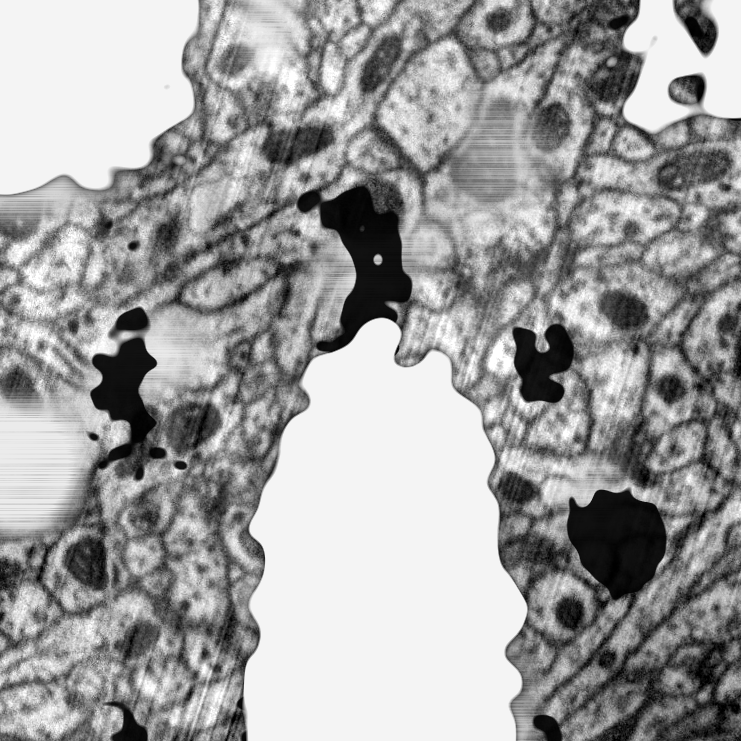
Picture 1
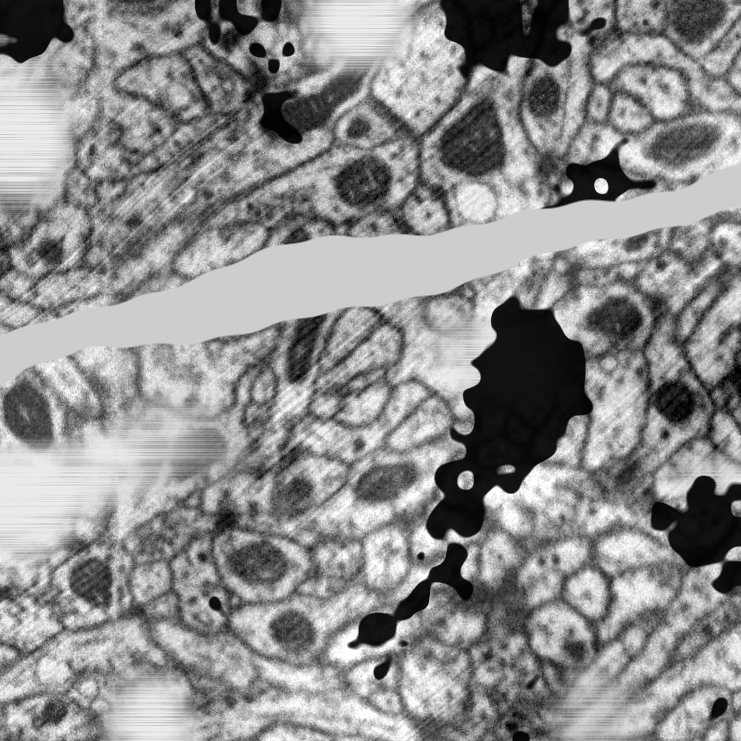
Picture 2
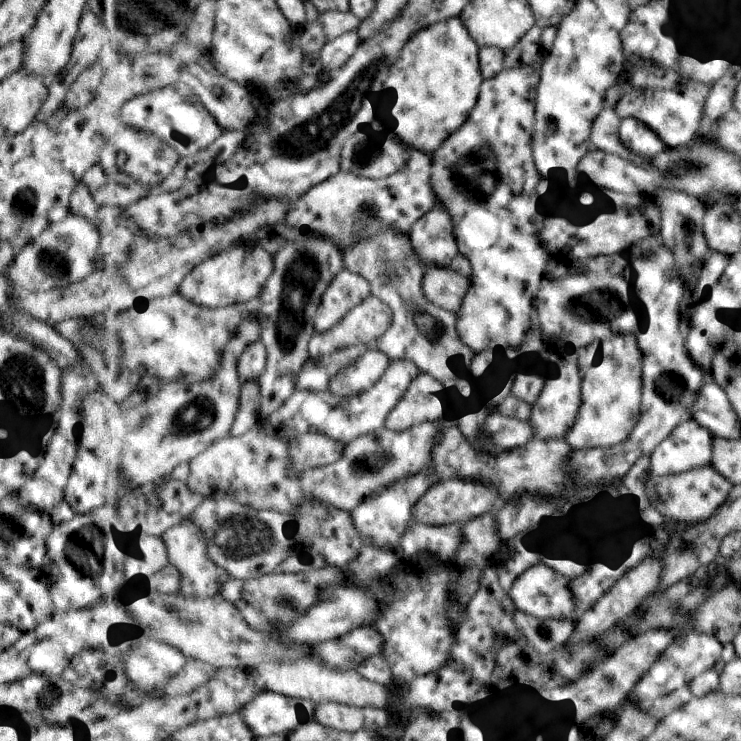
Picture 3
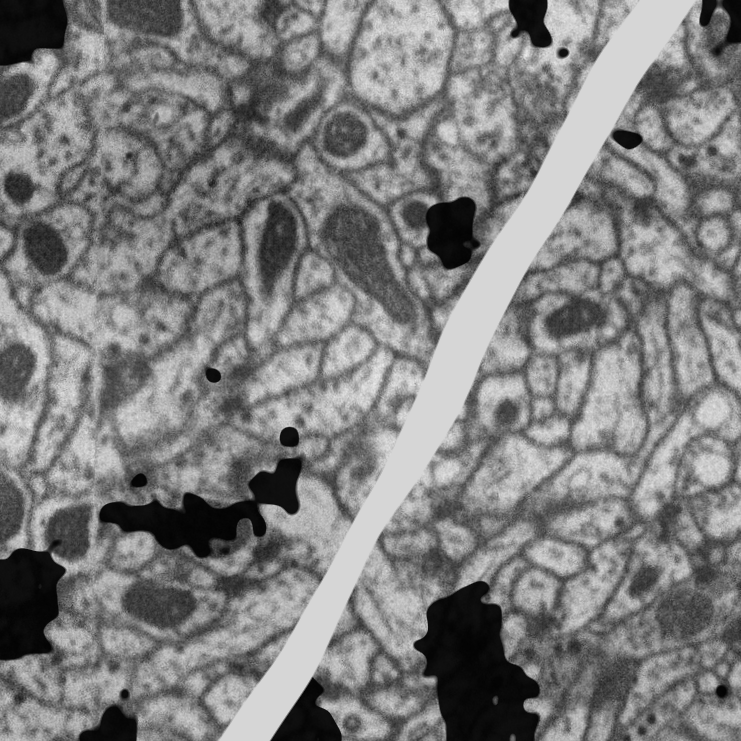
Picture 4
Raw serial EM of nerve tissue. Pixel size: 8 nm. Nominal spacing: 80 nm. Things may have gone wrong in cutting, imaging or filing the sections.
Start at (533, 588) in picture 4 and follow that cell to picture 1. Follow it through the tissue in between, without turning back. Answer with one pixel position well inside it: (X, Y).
(561, 605)

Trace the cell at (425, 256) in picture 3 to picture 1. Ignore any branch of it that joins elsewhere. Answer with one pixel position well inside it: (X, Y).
(433, 249)

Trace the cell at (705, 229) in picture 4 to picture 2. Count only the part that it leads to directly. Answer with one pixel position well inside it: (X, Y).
(732, 240)

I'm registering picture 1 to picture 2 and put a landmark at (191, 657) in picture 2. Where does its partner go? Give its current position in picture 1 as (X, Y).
(186, 635)

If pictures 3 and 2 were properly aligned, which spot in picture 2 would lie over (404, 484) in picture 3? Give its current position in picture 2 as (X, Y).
(409, 504)

